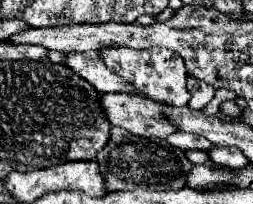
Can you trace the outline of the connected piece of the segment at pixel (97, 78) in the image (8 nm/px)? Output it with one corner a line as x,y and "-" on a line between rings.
72,52
68,54
66,64
84,80
88,80
98,92
134,92
132,84
106,68
106,64
100,60
100,52

